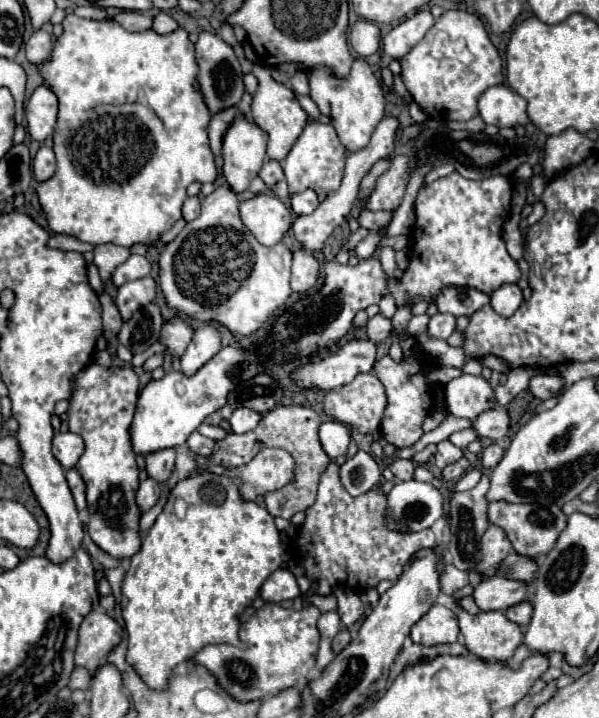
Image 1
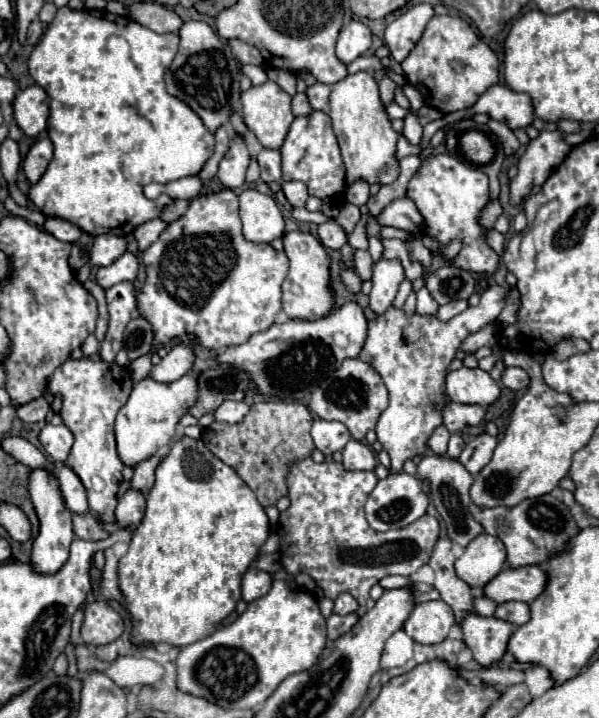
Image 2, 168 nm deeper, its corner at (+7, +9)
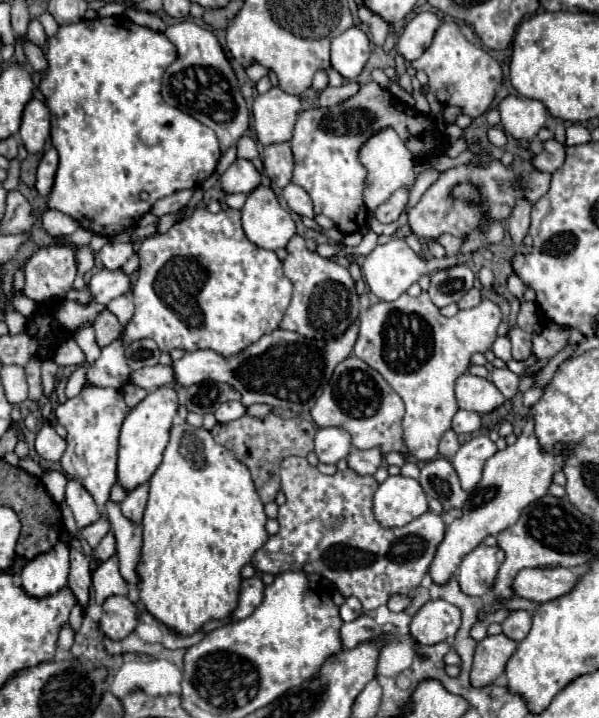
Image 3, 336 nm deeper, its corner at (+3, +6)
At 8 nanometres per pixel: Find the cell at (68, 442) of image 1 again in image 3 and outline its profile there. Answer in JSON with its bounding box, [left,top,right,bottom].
[36,423,66,461]

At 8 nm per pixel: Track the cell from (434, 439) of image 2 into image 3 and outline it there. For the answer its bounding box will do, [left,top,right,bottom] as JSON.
[440,429,460,459]

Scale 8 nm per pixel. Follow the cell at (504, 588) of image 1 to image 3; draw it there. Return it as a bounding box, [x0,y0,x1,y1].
[514,567,580,603]

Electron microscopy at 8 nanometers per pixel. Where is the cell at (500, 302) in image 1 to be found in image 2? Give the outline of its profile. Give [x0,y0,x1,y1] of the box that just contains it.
[358,284,508,472]

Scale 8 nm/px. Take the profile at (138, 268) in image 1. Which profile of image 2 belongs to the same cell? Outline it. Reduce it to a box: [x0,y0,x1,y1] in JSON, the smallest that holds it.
[96,252,138,288]

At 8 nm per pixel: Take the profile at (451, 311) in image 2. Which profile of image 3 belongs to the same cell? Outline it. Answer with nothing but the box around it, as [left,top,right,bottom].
[458,289,482,309]

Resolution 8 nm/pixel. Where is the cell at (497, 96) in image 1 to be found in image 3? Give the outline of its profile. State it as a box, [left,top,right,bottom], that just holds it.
[500,95,548,139]

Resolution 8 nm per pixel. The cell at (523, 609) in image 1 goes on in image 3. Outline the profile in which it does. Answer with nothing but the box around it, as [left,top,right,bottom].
[502,611,532,643]

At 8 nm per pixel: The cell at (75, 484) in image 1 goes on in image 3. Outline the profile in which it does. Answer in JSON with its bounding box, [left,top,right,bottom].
[66,479,102,529]

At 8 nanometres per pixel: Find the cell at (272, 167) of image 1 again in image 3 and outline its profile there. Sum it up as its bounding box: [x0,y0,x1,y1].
[262,141,294,187]

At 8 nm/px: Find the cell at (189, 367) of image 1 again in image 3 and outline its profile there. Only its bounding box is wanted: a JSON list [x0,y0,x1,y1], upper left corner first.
[130,365,174,391]

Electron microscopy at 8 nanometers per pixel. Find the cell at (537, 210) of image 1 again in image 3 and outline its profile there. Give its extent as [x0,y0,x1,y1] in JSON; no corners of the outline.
[362,237,473,301]

